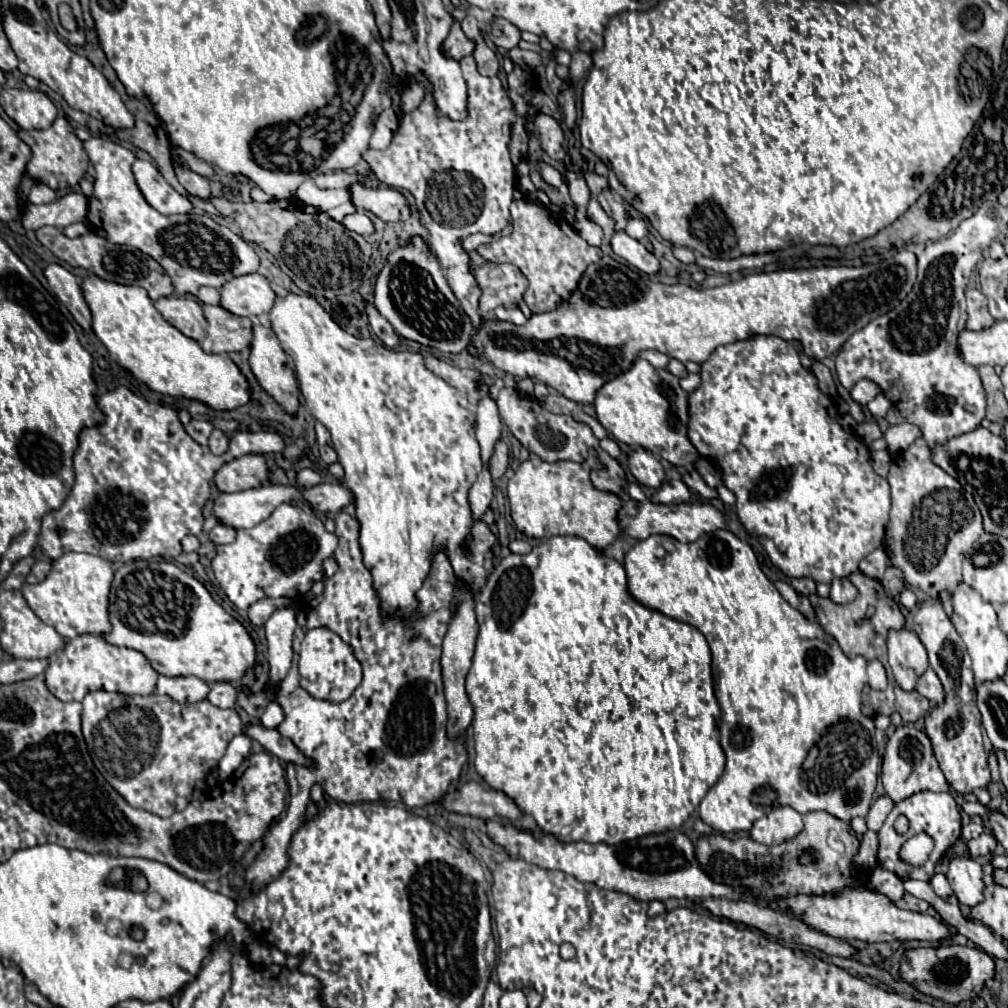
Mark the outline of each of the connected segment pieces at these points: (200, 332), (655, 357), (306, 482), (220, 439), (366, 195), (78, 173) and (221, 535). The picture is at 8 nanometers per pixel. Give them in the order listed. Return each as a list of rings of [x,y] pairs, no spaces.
[[[168,296],[162,300],[156,300],[154,306],[158,312],[184,336],[194,338],[196,342],[202,342],[206,336],[206,318],[202,314],[202,306],[190,298],[176,298]]]
[[[646,350],[646,352],[642,352],[640,356],[642,356],[644,360],[648,360],[654,368],[666,368],[668,362],[670,362],[670,358],[668,358],[666,354],[662,354],[662,352],[654,352],[654,350]]]
[[[304,468],[304,470],[298,470],[298,476],[296,476],[296,482],[304,488],[310,488],[310,486],[316,486],[320,482],[320,474],[312,468]]]
[[[214,428],[212,434],[210,434],[208,448],[210,448],[214,454],[222,454],[222,452],[226,452],[226,448],[228,448],[228,436],[226,436],[222,430]]]
[[[356,182],[350,186],[350,198],[358,210],[372,212],[384,222],[404,222],[410,218],[410,204],[396,188],[368,188]]]
[[[60,114],[56,122],[46,130],[18,130],[18,136],[32,148],[32,158],[26,164],[26,174],[30,170],[30,176],[34,180],[48,184],[52,190],[68,190],[78,186],[78,182],[86,174],[90,160],[66,116]]]
[[[216,524],[210,532],[210,540],[214,544],[228,544],[228,542],[234,542],[236,540],[236,530],[232,526],[226,526],[226,524]]]

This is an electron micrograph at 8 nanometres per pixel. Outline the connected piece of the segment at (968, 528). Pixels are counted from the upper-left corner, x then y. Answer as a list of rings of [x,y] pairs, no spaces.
[[[922,438],[914,440],[908,450],[892,456],[886,480],[892,488],[892,510],[888,522],[888,556],[892,564],[902,568],[904,580],[910,586],[920,588],[930,598],[938,598],[944,590],[952,594],[956,584],[962,580],[962,556],[984,532],[978,506],[974,500],[964,496],[964,488],[960,488],[956,478],[932,462],[930,450]]]

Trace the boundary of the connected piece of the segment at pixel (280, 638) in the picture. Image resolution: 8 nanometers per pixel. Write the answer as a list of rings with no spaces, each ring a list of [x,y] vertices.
[[[290,602],[288,606],[276,610],[268,622],[266,628],[266,640],[268,640],[268,662],[270,662],[270,686],[278,684],[282,676],[290,670],[292,660],[292,634],[296,628],[296,602]]]

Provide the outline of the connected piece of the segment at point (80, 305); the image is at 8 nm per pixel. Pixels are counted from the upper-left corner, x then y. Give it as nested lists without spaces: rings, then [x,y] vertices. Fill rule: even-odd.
[[[50,264],[44,270],[44,276],[46,276],[48,286],[52,288],[52,292],[70,310],[74,320],[84,330],[90,330],[90,310],[88,310],[88,306],[84,302],[84,296],[82,296],[82,290],[80,290],[80,284],[78,284],[76,276],[72,272],[68,272],[60,264]]]

